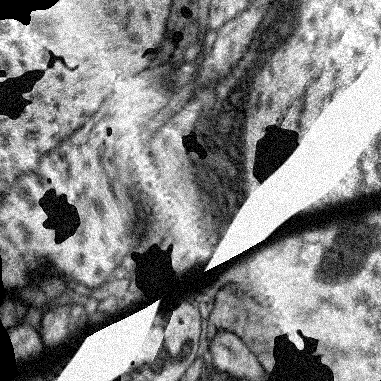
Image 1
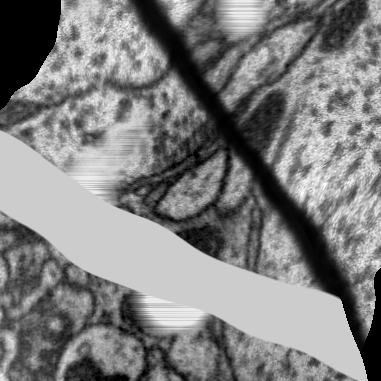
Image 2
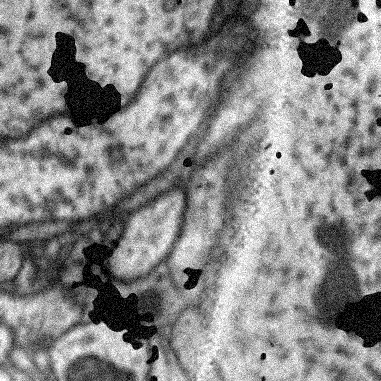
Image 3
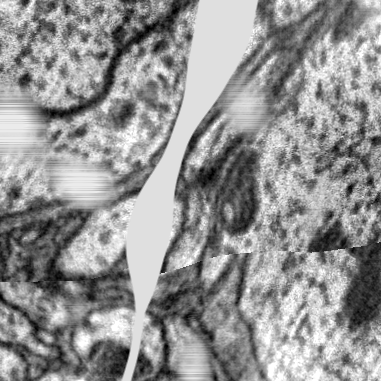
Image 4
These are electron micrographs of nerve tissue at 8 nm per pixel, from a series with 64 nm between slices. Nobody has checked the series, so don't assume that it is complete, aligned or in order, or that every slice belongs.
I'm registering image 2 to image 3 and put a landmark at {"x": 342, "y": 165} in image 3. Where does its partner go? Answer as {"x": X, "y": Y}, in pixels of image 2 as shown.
{"x": 355, "y": 142}

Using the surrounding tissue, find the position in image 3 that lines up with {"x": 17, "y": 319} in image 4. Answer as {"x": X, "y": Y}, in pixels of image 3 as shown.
{"x": 2, "y": 339}

